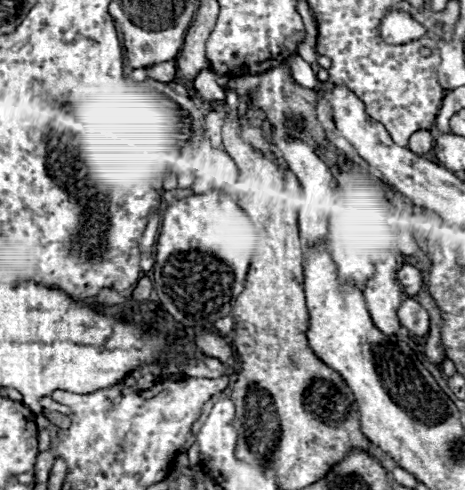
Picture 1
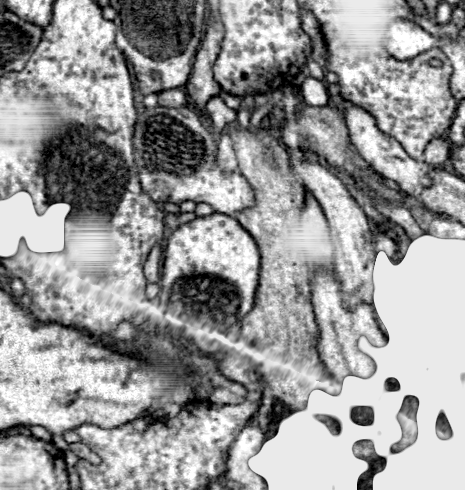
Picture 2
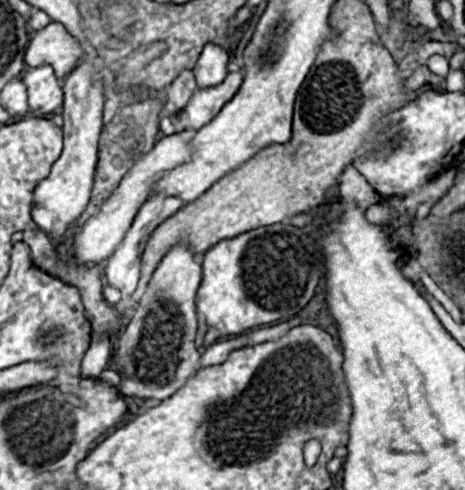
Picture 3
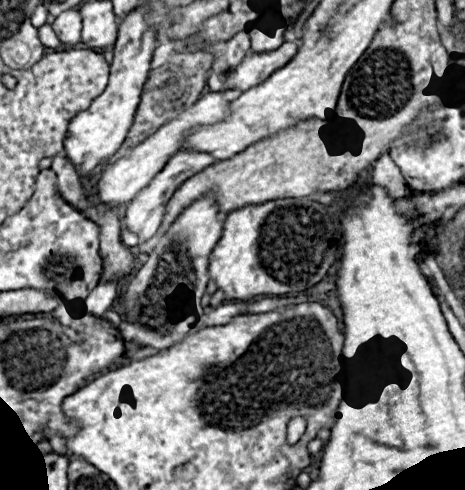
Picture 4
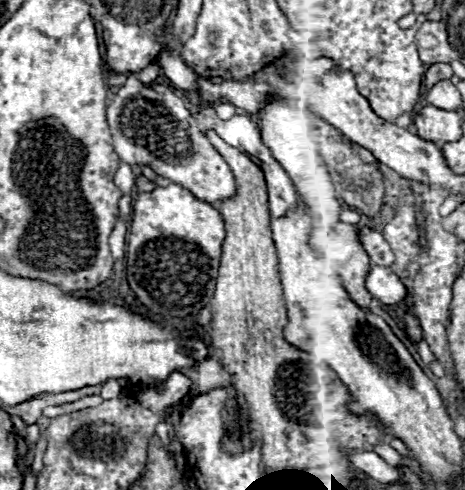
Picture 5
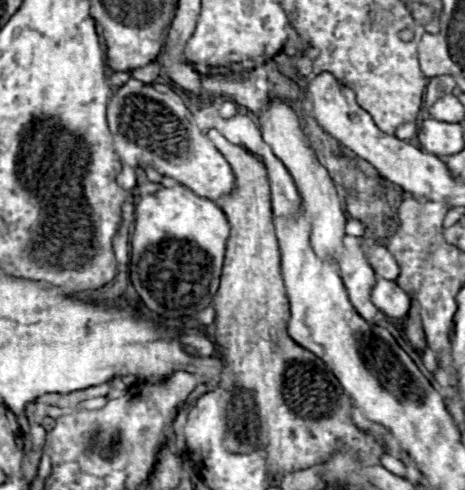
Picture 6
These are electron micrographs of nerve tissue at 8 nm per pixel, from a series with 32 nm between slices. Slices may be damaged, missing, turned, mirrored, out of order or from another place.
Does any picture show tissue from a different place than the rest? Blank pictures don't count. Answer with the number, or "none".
none

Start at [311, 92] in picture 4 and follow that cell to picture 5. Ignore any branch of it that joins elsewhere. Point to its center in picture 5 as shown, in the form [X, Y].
[383, 380]

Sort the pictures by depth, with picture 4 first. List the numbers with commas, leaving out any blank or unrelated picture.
4, 3, 5, 6, 1, 2

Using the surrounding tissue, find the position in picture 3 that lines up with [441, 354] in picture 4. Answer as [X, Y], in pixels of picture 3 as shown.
[440, 352]

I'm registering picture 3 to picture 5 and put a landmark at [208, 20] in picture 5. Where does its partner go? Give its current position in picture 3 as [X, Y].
[36, 348]

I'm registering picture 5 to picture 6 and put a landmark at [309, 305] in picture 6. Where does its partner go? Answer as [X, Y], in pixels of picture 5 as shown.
[307, 308]

